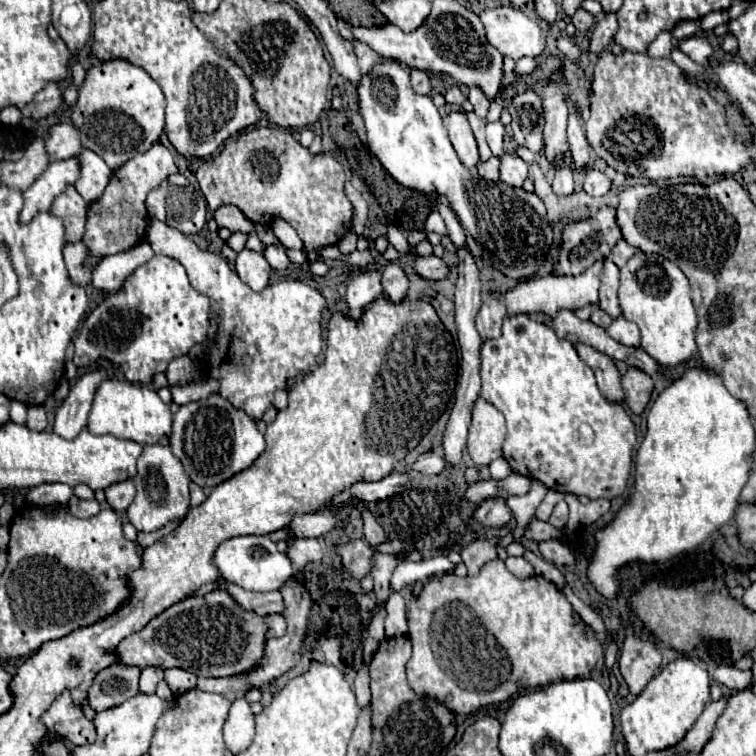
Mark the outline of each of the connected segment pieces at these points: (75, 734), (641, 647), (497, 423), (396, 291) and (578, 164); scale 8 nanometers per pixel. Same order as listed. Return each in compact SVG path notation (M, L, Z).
M68 690L54 698L48 712L40 716L40 722L44 722L48 730L54 730L56 734L70 740L74 746L92 744L96 740L96 728L92 720L84 716L82 704L76 704L70 698Z
M626 636L620 652L620 672L632 696L638 696L644 690L644 686L656 674L660 662L662 654L654 642L640 640L636 636Z
M484 398L476 400L472 410L472 426L468 432L468 454L478 466L486 466L502 456L506 438L504 414Z
M388 262L382 268L382 294L398 304L398 302L402 302L406 290L408 290L408 278L406 278L404 270L398 264Z
M572 114L568 120L568 142L570 142L570 158L572 166L582 172L590 160L590 144L584 136L584 128L578 120L578 114Z

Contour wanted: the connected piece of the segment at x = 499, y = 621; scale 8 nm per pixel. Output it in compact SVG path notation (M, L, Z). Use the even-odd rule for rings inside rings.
M500 558L484 564L480 568L480 574L478 576L464 576L464 578L458 578L454 576L452 572L450 574L444 574L442 578L432 578L428 582L428 586L424 586L422 594L412 602L410 606L410 612L408 612L408 636L412 640L412 646L414 646L414 652L412 652L412 658L408 660L406 664L406 676L408 676L408 684L410 688L420 694L420 696L428 696L428 698L434 698L438 702L442 702L444 706L448 706L448 710L456 712L456 714L468 714L472 710L478 710L482 706L488 706L488 704L500 704L500 702L506 702L510 698L514 698L520 690L524 688L536 688L536 686L544 686L544 684L550 684L550 682L556 682L556 680L572 680L572 678L584 678L592 672L592 668L596 666L598 658L602 656L604 652L604 646L602 642L596 638L596 632L584 622L584 620L574 620L574 608L572 604L566 600L564 592L548 582L546 578L542 576L532 576L532 578L526 578L526 580L518 580L516 576L512 576L512 572L506 570L504 562Z

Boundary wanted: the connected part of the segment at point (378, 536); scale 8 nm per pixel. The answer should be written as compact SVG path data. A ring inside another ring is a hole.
M366 508L362 512L362 518L364 518L364 538L368 540L368 544L372 548L378 548L380 544L384 544L388 538L386 538L386 532L384 528L376 522L376 518L372 516L372 512Z

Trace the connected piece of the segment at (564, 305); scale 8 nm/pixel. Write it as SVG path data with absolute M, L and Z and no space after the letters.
M596 262L580 276L534 276L532 280L522 280L516 288L510 288L502 294L502 302L506 306L508 316L512 314L546 314L550 318L556 316L560 310L578 310L586 304L598 304L598 288L600 288L600 272L602 262Z

